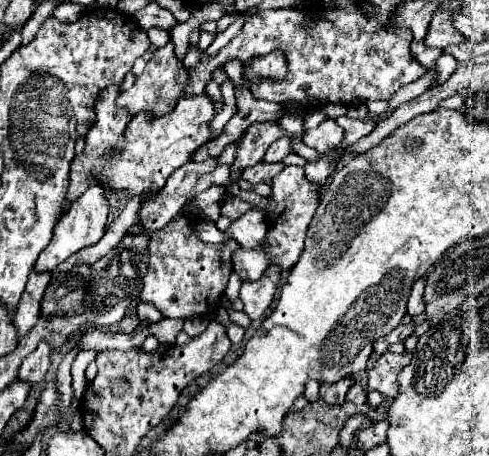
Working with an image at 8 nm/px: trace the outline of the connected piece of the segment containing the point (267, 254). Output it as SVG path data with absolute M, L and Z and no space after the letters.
M301 166L283 168L283 172L273 178L271 196L269 196L271 204L265 208L267 236L253 250L247 250L247 248L235 250L233 252L233 270L239 272L243 280L259 280L271 264L277 264L283 272L291 270L303 250L305 232L313 218L313 210L317 210L319 196L321 196L319 186L305 178L305 172Z

